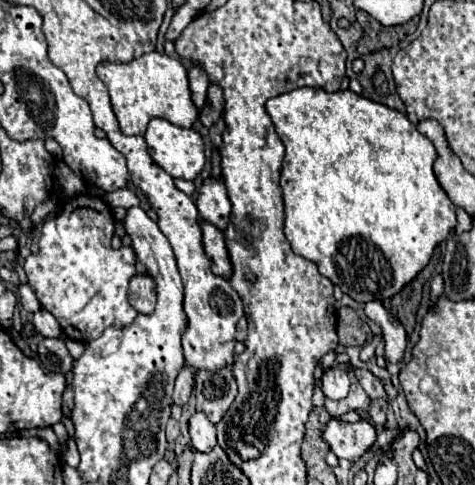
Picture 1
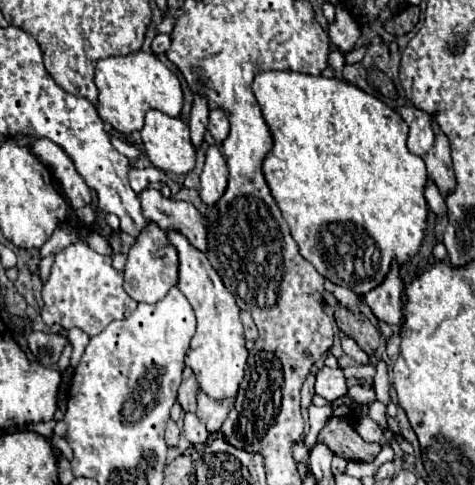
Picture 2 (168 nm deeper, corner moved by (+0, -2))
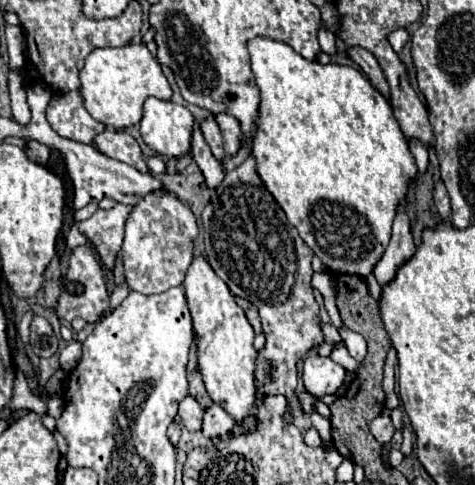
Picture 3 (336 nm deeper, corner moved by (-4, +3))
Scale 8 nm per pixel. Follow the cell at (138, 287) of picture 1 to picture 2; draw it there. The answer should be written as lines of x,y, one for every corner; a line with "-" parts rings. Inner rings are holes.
149,221
145,229
141,229
141,233
135,237
135,243
127,253
125,291
139,303
157,303
167,295
167,291
173,285
177,285
177,277
179,277
177,249
169,241
167,233
157,223

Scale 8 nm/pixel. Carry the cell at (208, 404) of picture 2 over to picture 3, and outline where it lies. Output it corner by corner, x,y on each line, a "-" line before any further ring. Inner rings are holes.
213,404
205,410
205,418
203,418
203,434
207,438
219,438
231,432
231,428
235,426
235,420
219,406

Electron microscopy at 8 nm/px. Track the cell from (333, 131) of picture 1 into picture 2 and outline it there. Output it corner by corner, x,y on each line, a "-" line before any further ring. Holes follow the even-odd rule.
261,71
257,73
257,77
253,79
253,93
257,97
257,103
261,107
263,119
271,129
271,137
273,137
273,147
271,151
265,155
263,159
263,175
265,181
271,189
271,195
277,203
277,207
283,213
283,219
287,221
293,239
297,241
301,255
329,281
333,281
335,285
341,287
349,287
355,293
367,293
373,287
377,287
383,277
387,275
391,261
397,259
399,265
403,265
409,257
413,257
419,251
419,245
423,241
423,233
425,233
425,223
427,223
427,201
423,195
425,183
427,183
427,171
425,171
425,163
421,157
413,155
407,149
407,123
399,117
397,111
389,109
383,101
379,101
377,97
361,91
359,87
355,87
353,83
335,79
335,77
323,77
323,75
305,75
305,73
297,73
297,71

